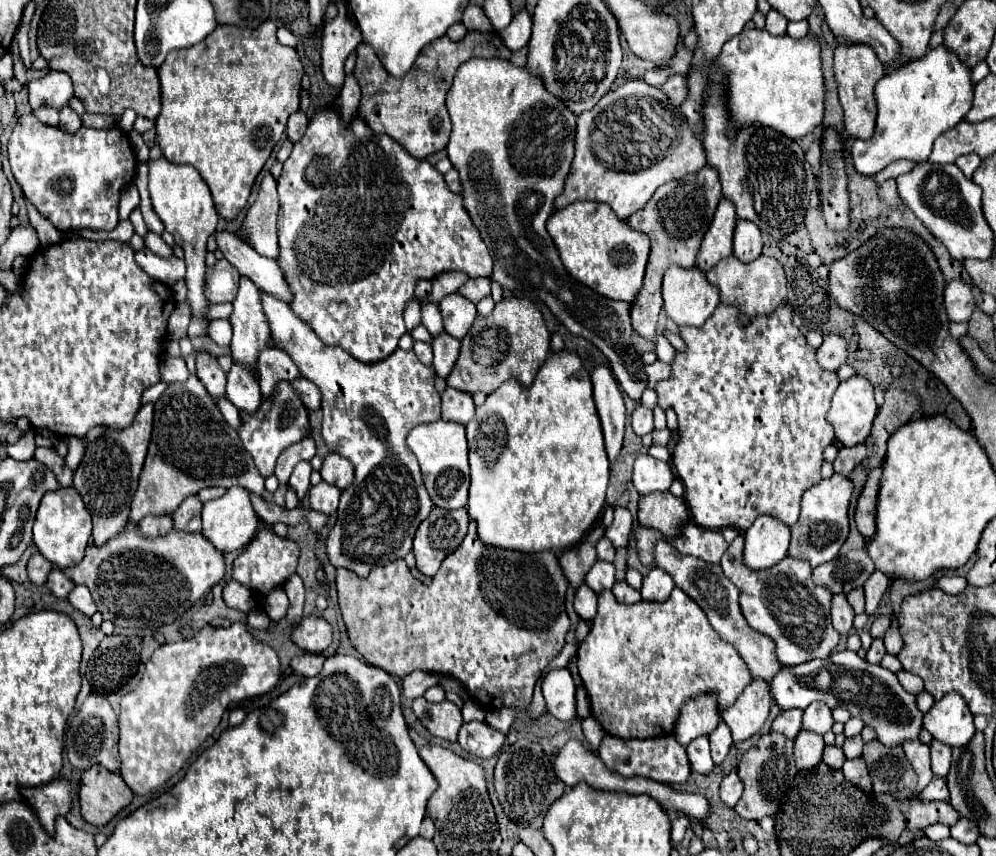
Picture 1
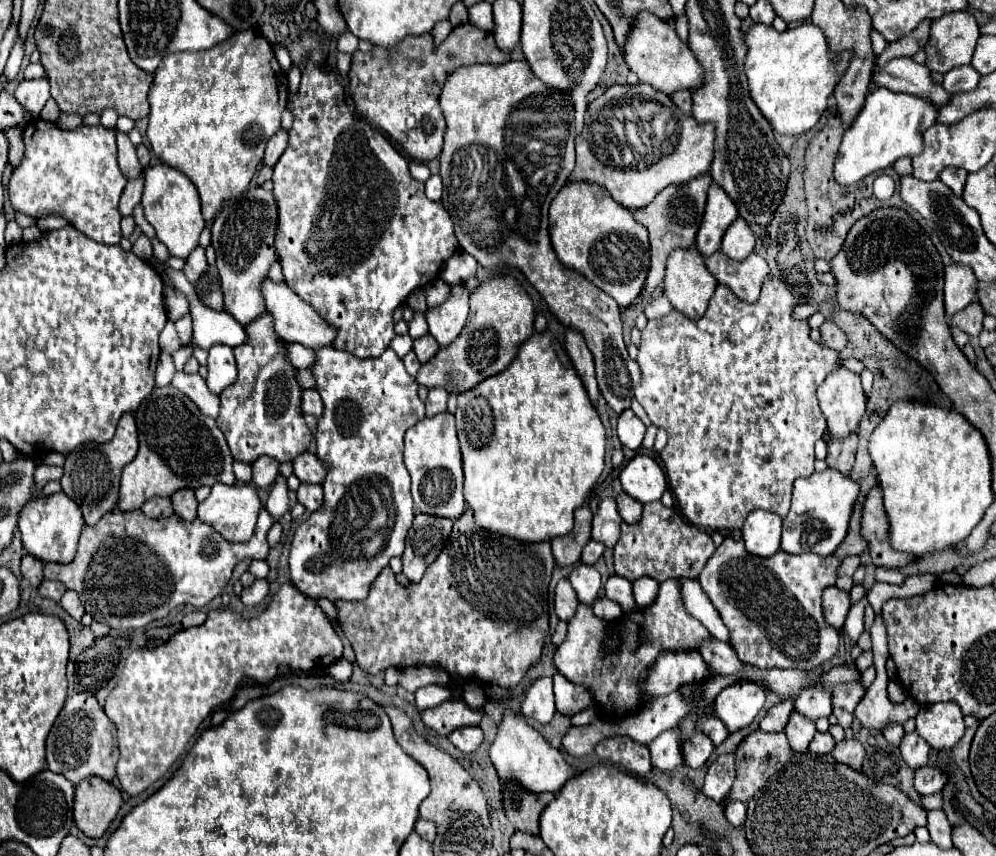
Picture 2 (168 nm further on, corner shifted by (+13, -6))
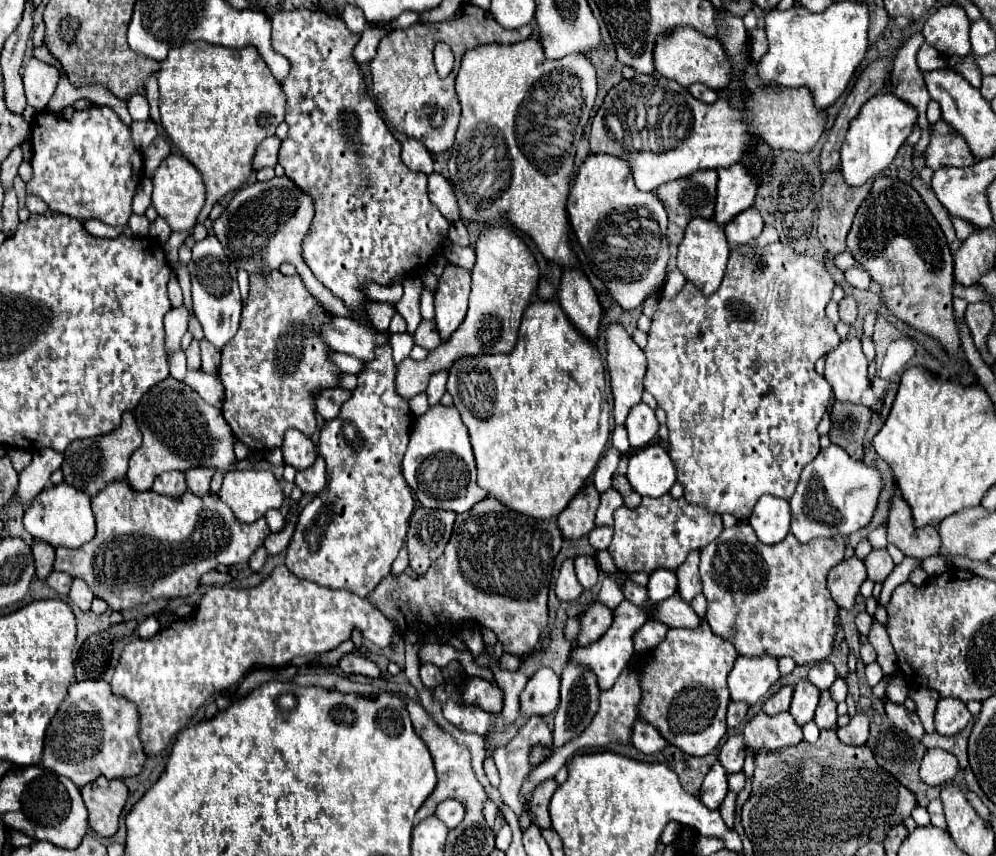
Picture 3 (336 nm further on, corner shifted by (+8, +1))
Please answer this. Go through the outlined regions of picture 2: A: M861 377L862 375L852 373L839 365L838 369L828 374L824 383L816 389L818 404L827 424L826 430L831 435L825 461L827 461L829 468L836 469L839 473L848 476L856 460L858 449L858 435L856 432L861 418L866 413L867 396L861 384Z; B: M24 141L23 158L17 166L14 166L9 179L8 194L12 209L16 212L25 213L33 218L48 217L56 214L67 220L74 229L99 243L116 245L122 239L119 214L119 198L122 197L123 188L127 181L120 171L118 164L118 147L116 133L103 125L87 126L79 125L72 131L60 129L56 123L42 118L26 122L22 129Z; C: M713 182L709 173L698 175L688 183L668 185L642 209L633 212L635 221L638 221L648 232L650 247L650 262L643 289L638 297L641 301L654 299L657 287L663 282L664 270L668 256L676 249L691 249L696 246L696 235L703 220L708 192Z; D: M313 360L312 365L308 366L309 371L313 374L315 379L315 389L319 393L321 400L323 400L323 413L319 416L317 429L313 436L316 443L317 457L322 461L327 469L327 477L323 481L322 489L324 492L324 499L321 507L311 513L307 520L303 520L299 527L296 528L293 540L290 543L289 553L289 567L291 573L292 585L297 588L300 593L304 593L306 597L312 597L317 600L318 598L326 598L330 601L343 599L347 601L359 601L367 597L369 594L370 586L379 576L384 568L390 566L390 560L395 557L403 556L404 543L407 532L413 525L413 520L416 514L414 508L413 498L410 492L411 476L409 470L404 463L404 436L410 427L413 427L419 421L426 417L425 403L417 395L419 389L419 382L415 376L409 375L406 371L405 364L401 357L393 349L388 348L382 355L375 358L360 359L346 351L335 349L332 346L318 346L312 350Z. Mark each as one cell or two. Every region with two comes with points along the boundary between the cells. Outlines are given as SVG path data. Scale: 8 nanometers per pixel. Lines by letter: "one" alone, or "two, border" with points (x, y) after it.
A: two, border (855, 433), (853, 432), (845, 439), (831, 440)
B: one
C: one
D: one

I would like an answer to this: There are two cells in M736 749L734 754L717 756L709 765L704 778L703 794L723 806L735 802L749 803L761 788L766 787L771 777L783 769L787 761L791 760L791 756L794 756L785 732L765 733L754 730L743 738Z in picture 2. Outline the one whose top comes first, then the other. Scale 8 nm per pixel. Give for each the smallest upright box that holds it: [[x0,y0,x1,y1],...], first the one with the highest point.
[[723,730,794,806],[703,754,736,804]]

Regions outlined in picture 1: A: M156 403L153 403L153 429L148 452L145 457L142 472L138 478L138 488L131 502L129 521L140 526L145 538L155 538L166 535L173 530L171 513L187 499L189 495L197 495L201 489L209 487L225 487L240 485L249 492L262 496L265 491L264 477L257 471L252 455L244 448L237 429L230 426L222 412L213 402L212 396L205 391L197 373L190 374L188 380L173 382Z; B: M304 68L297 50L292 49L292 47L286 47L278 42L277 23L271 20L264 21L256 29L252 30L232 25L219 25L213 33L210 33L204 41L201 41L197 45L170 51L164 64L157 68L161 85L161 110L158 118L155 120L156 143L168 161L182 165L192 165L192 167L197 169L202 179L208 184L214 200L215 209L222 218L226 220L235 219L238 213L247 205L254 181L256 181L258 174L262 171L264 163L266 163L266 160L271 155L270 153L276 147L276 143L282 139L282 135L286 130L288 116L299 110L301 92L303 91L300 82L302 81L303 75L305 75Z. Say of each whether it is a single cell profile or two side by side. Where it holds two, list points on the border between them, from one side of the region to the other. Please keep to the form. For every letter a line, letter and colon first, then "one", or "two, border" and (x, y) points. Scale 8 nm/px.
A: two, border (170, 514), (148, 513), (139, 523)
B: one

